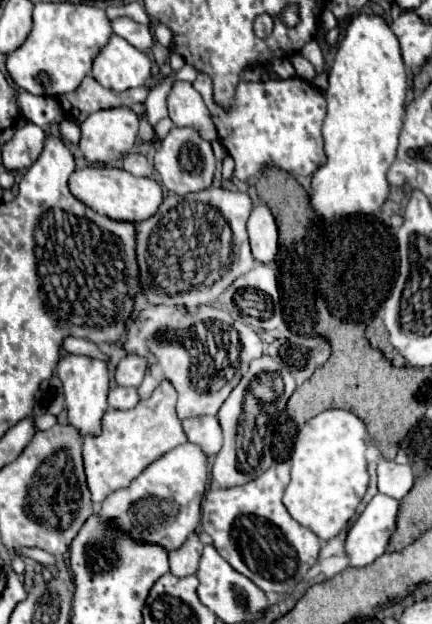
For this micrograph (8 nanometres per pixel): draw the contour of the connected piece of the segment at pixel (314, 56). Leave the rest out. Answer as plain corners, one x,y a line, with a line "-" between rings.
315,40
307,42
303,48
301,48
301,54
315,66
315,72
321,74
323,72
323,64
325,64
325,58
323,58
323,52
319,48
319,44

